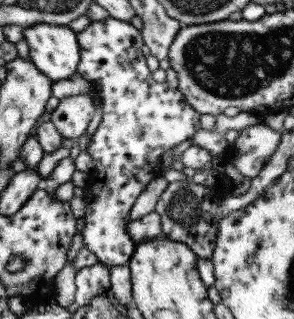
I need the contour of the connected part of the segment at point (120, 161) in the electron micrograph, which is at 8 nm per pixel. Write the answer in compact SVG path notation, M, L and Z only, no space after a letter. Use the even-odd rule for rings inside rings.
M110 17L102 21L91 21L76 33L76 37L80 47L80 64L77 65L76 71L91 83L96 93L100 95L102 110L102 120L84 150L97 168L89 203L85 207L83 216L82 243L96 256L98 263L122 266L127 264L135 247L126 232L126 223L131 220L130 208L142 189L151 180L160 176L161 155L200 131L200 114L184 101L177 88L172 90L166 81L156 82L152 79L144 62L145 56L140 51L140 46L143 44L141 31L132 27L129 22L120 22Z

